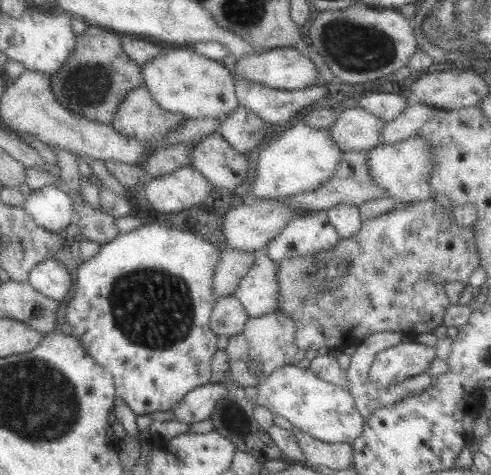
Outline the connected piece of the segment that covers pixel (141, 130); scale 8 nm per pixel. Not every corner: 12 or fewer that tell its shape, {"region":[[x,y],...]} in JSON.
{"region":[[145,86],[129,90],[110,125],[141,143],[158,143],[183,124]]}

